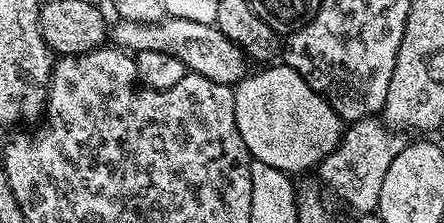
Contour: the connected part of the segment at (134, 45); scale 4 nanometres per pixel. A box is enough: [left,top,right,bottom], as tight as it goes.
[111,17,247,85]

